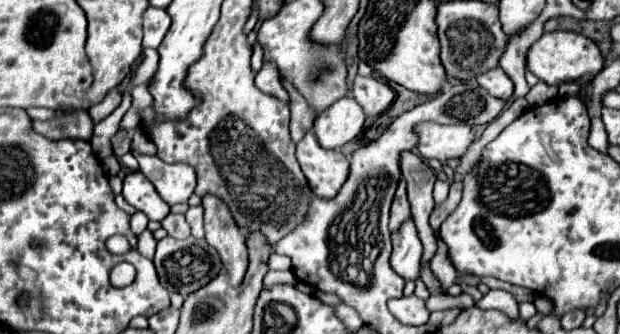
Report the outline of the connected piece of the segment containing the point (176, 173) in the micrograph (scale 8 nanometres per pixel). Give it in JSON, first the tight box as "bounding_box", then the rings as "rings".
{"bounding_box":[130,149,195,205],"rings":[[[133,149],[130,153],[137,157],[139,161],[139,171],[155,185],[157,193],[161,199],[169,205],[177,203],[187,203],[191,193],[195,191],[195,169],[191,165],[183,163],[163,163],[159,157],[147,157],[147,155],[137,155]]]}

